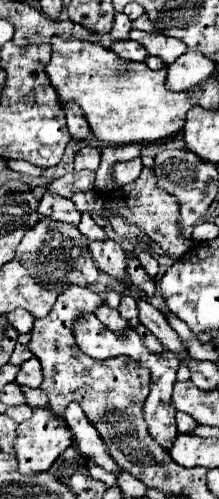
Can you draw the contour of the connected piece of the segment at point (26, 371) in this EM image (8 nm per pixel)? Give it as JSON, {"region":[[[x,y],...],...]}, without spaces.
{"region":[[[35,356],[21,364],[21,370],[17,374],[17,384],[27,384],[27,386],[33,386],[33,388],[39,388],[41,380],[43,380],[41,364],[39,364],[39,360]]]}

